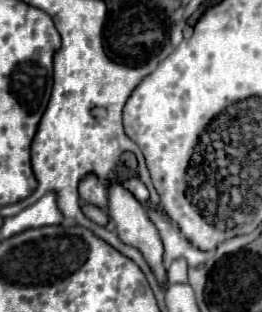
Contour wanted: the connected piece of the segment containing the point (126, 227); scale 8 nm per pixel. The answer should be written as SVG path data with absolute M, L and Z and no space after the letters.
M121 184L109 186L109 218L115 222L115 230L117 230L117 236L121 238L121 242L141 250L143 258L149 262L149 268L153 270L153 274L157 274L157 282L161 282L161 286L167 288L167 272L163 268L163 244L157 234L157 228L147 218L141 202L137 202L137 198L133 198L133 194L129 190L125 190Z

